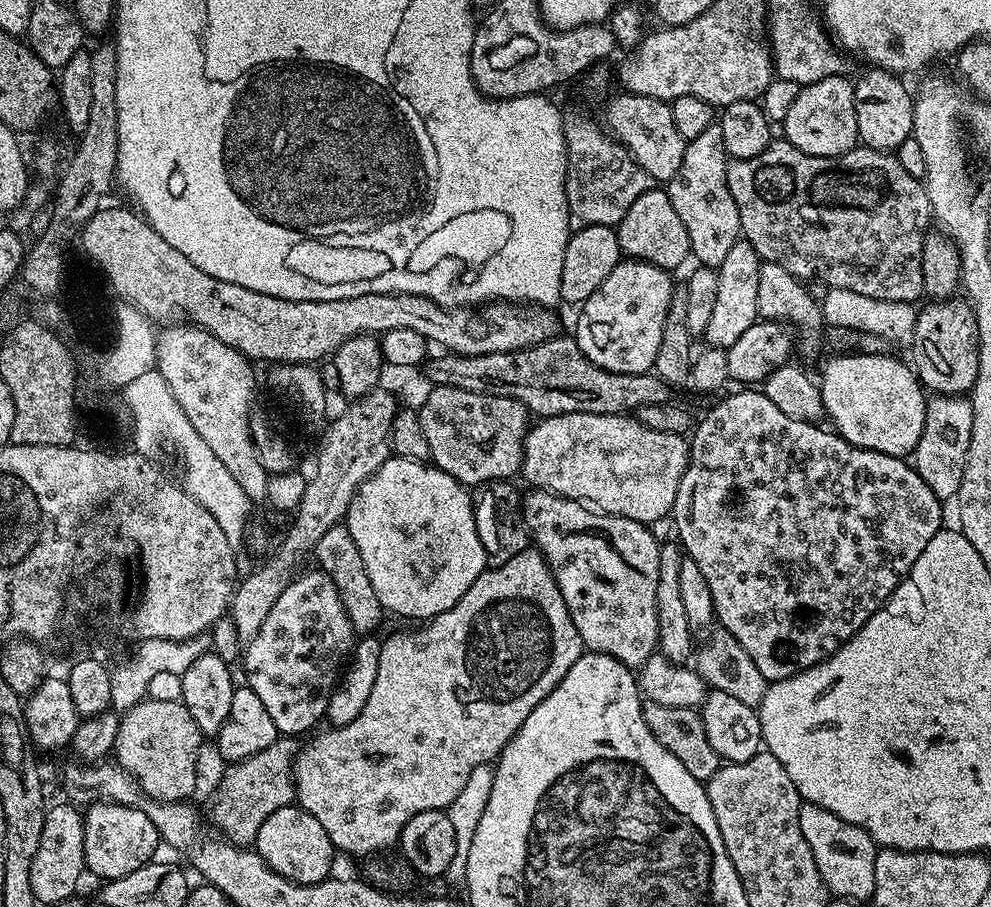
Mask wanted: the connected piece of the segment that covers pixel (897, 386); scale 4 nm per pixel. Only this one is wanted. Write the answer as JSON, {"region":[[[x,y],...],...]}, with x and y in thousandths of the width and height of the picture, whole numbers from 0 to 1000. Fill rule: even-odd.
{"region":[[[865,387],[864,393],[854,393],[858,390],[842,390],[831,401],[831,407],[825,413],[825,427],[827,429],[827,438],[831,444],[831,453],[835,462],[840,462],[839,471],[847,476],[848,482],[854,487],[858,487],[867,494],[874,496],[882,496],[890,501],[898,501],[899,503],[907,503],[909,505],[915,504],[917,501],[923,499],[926,487],[930,483],[930,474],[932,473],[932,448],[934,444],[934,432],[930,427],[927,417],[924,416],[923,409],[915,400],[912,401],[908,397],[903,397],[900,393],[892,393],[893,390],[885,390],[883,388]]]}

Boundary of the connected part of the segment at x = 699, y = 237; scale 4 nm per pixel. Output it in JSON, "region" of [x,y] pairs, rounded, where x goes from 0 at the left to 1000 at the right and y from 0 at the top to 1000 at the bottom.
{"region":[[[719,135],[704,148],[704,152],[691,158],[688,183],[684,183],[684,192],[672,203],[676,224],[680,226],[684,240],[688,240],[688,249],[692,249],[698,272],[697,286],[702,286],[701,290],[711,295],[727,295],[737,271],[749,260],[745,227],[741,227],[741,214],[737,214],[733,201],[736,175],[727,138]]]}

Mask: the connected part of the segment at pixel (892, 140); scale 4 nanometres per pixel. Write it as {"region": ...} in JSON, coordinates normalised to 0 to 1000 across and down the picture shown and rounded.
{"region":[[[881,74],[862,93],[862,126],[866,130],[867,158],[869,160],[884,163],[888,168],[900,168],[908,163],[910,157],[914,157],[920,149],[920,116],[922,114],[921,103],[916,103],[916,97],[911,93],[909,85],[903,79],[894,79],[890,75]]]}

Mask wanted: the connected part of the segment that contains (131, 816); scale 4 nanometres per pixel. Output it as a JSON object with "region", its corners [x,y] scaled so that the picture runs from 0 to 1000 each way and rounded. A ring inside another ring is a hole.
{"region":[[[94,884],[88,888],[85,895],[85,956],[90,963],[102,966],[102,971],[118,970],[127,964],[135,964],[144,953],[154,951],[157,934],[162,934],[163,927],[155,906],[147,902],[141,891],[132,891],[122,886],[102,886]]]}

